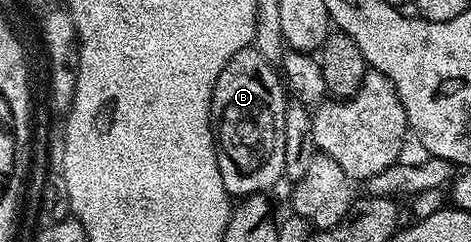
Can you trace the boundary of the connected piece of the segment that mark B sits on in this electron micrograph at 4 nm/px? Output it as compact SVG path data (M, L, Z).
M249 44L230 56L212 93L212 126L216 135L218 172L222 172L222 184L229 195L268 192L279 178L285 177L288 104L281 71L270 65L255 45Z

